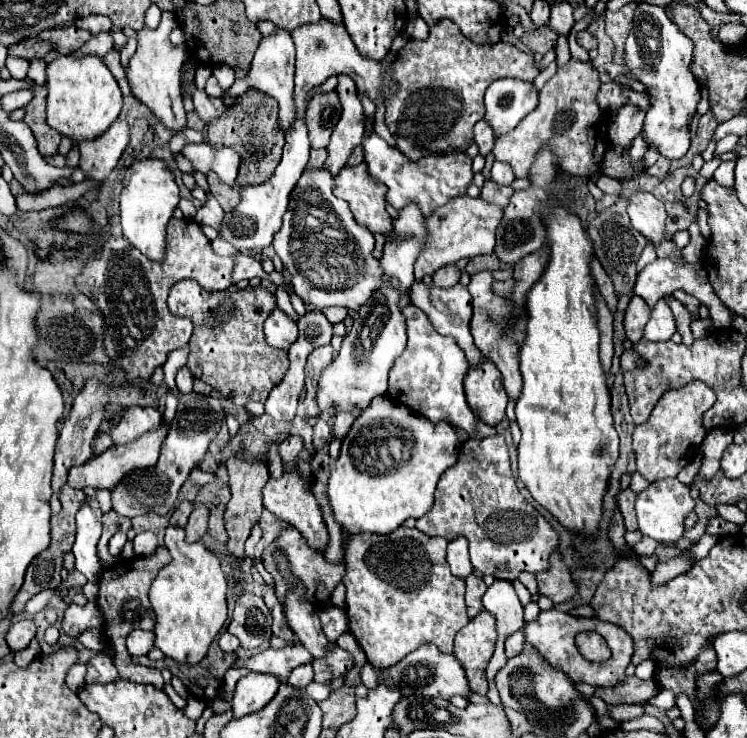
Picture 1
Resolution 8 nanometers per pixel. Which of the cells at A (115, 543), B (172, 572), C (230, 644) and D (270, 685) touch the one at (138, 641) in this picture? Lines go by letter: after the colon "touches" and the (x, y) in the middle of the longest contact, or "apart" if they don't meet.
A: apart
B: touches (152, 638)
C: apart
D: apart

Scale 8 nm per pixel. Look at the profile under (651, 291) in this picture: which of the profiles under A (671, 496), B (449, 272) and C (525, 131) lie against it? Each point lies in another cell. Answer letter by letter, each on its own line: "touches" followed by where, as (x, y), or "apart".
A: apart
B: apart
C: apart

